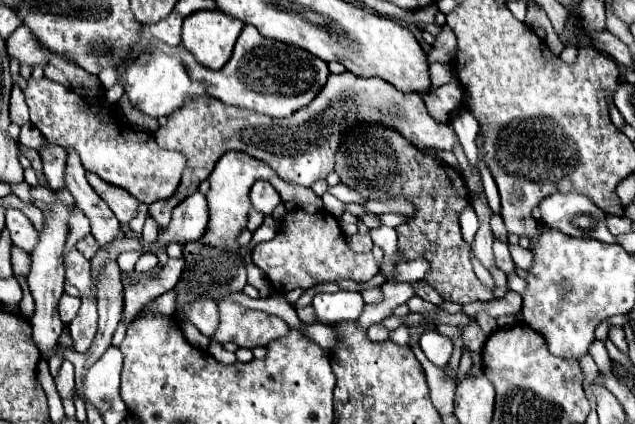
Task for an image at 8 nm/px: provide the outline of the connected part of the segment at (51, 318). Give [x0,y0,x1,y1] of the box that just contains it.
[28,185,76,359]

